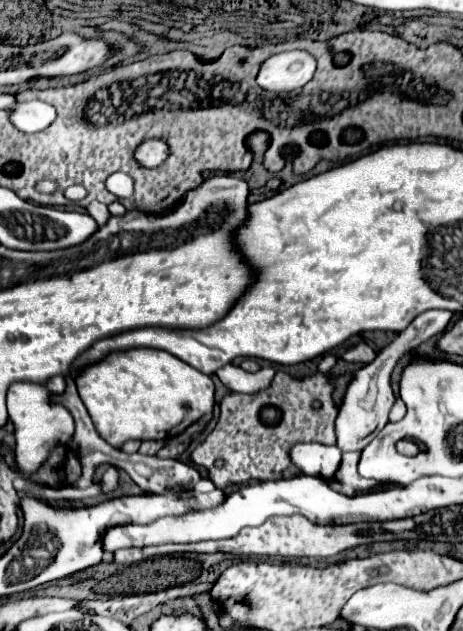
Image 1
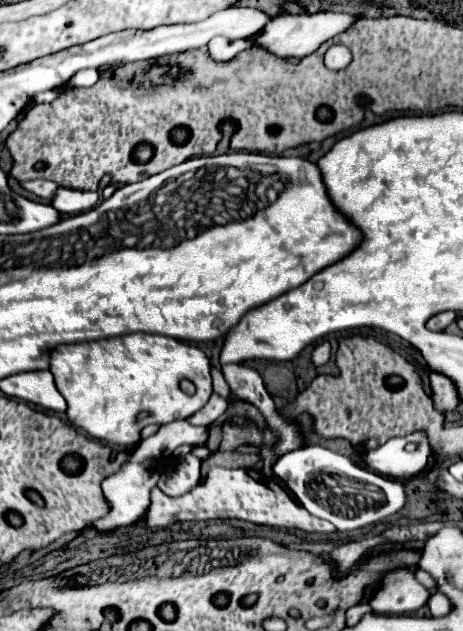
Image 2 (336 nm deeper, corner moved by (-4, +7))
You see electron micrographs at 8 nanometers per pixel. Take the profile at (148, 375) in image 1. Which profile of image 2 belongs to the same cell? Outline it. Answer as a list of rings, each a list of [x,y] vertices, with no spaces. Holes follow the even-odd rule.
[[[142,332],[94,342],[60,344],[50,352],[50,372],[68,404],[66,416],[76,428],[108,444],[130,448],[140,442],[140,430],[144,426],[162,426],[190,418],[212,394],[210,362],[198,346]],[[182,378],[194,382],[196,392],[192,396],[180,390]],[[140,412],[148,412],[148,418],[142,422],[136,420]]]

